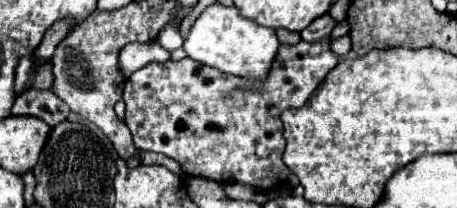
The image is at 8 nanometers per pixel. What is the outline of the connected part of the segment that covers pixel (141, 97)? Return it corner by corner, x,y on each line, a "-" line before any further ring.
325,37
317,43
307,43
307,41
299,41
297,45
279,45
279,53
277,53
277,61
273,61
273,69
269,71
269,81
265,81
265,85
253,85
253,81
241,81
241,77
233,77
231,73
221,73
219,69
201,65
189,57
181,59
181,61
165,61
165,63
147,63
145,67
141,67
139,71
135,71
123,89
123,101
127,105
125,109
125,123
133,133
133,143
139,151
153,151
153,153
163,153
175,161
181,163
183,171
191,177
203,177
203,179
213,179
217,183
243,183
243,185
251,185
251,187
259,187
259,189
273,189
279,187
287,181
289,169
287,165
281,161
283,155
283,147
285,147
285,139
283,139
283,123
279,121
279,115
289,109
289,107
301,107
305,105
305,101
309,99
309,95
315,91
315,87
323,81
323,77
339,63
339,55
333,53
331,49
331,39

